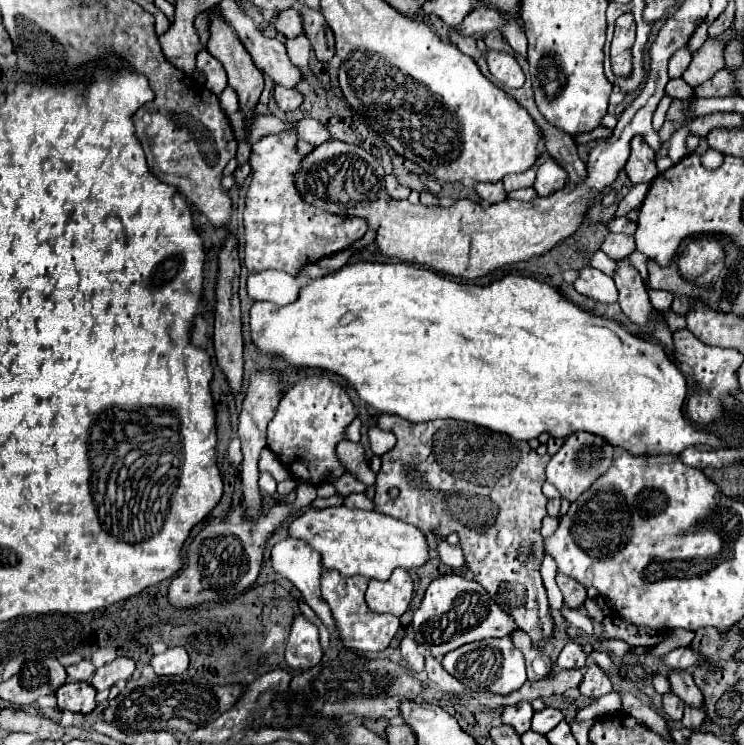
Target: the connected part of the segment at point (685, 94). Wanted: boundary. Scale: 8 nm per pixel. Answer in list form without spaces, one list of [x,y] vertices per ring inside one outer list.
[[[682,78],[670,79],[665,87],[665,93],[672,98],[685,101],[694,95],[694,89],[690,87]]]

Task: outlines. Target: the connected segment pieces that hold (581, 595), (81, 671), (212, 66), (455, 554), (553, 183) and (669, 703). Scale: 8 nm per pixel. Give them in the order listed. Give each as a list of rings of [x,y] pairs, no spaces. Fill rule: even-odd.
[[[557,574],[557,586],[563,592],[563,600],[569,608],[579,608],[583,604],[583,600],[587,598],[587,590],[581,582],[577,582],[575,578],[569,578],[565,574]]]
[[[83,660],[83,662],[67,668],[69,682],[79,682],[79,680],[85,680],[87,682],[87,680],[91,680],[93,672],[95,672],[95,666],[89,660]]]
[[[201,50],[201,52],[197,54],[197,68],[207,76],[205,86],[207,86],[215,96],[219,96],[219,94],[225,90],[225,86],[227,86],[227,78],[225,78],[225,68],[223,68],[223,64],[221,64],[217,58],[213,58],[211,54],[207,54],[207,50]]]
[[[439,538],[437,540],[437,548],[441,550],[439,552],[439,558],[443,560],[443,564],[447,564],[451,568],[457,568],[457,570],[463,570],[467,566],[461,546],[451,546],[445,538]]]
[[[547,160],[545,164],[539,166],[533,188],[537,196],[551,196],[555,190],[561,190],[561,186],[565,184],[567,184],[565,170],[555,160]]]
[[[671,692],[663,694],[663,710],[671,720],[680,721],[683,718],[684,703]]]

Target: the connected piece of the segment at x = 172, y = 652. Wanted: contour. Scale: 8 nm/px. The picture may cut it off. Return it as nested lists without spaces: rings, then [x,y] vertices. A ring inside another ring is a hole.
[[[167,648],[163,654],[151,658],[149,666],[157,676],[179,676],[189,666],[189,656],[185,648]]]

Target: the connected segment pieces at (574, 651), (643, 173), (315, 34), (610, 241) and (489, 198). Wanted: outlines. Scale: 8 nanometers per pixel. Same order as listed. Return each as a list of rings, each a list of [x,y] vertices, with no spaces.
[[[567,642],[557,658],[557,666],[563,670],[579,670],[585,666],[585,660],[587,660],[587,654],[583,652],[581,644]]]
[[[633,138],[633,150],[629,162],[625,164],[625,172],[633,184],[651,182],[659,170],[655,166],[655,152],[641,142],[641,138]]]
[[[299,8],[299,14],[303,18],[303,32],[311,40],[317,60],[329,62],[335,54],[335,40],[333,40],[333,32],[329,24],[325,22],[323,14],[311,8]]]
[[[607,234],[601,244],[601,250],[611,260],[621,260],[621,258],[629,256],[635,249],[636,244],[633,236],[627,236],[627,234]]]
[[[497,182],[497,184],[475,184],[473,190],[479,194],[479,198],[485,204],[495,204],[495,202],[501,202],[505,198],[505,190],[503,190],[501,182]]]

